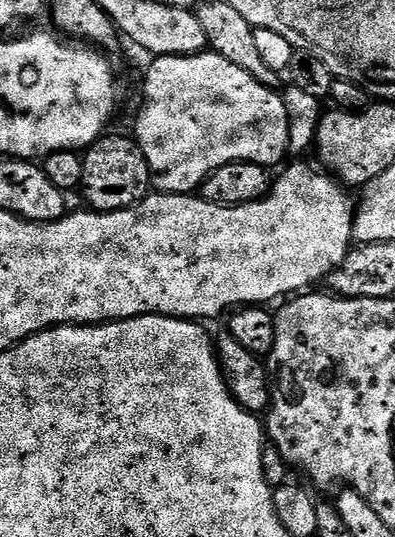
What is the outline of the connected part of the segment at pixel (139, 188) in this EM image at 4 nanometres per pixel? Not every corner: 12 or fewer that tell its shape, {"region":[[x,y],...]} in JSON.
{"region":[[107,133],[82,154],[80,194],[111,214],[151,193],[133,137]]}

